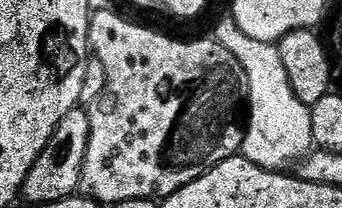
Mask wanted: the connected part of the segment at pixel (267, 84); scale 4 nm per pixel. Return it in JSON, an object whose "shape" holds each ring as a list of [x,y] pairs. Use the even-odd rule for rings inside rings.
{"shape":[[[225,17],[217,25],[214,38],[218,45],[222,45],[222,49],[229,51],[236,59],[236,66],[240,68],[246,84],[244,158],[268,171],[288,169],[299,163],[314,147],[312,109],[298,101],[294,89],[289,85],[279,46],[266,41],[254,41],[254,37],[238,29],[236,20],[231,17]]]}

